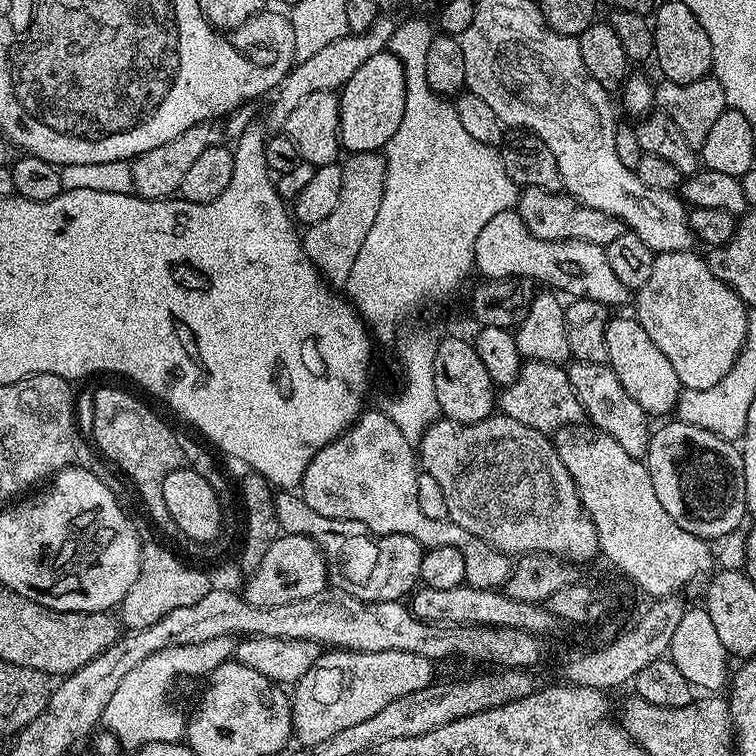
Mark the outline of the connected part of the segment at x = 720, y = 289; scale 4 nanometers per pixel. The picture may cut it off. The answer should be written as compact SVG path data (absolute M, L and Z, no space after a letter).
M683 250L661 252L656 256L654 270L650 270L650 282L646 282L646 286L635 293L634 316L646 334L650 334L650 342L654 342L654 346L658 346L658 350L670 358L670 366L674 366L674 374L678 374L681 385L685 389L706 390L716 382L722 382L730 366L734 366L746 338L749 309L729 284L712 273L707 259L694 253L692 250Z

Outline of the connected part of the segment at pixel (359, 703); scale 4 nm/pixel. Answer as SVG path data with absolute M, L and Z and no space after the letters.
M328 650L314 662L314 666L301 680L297 680L292 692L292 731L301 745L322 742L366 718L374 718L382 706L390 706L394 698L422 690L433 683L433 661L425 656L402 650L381 652L350 652Z

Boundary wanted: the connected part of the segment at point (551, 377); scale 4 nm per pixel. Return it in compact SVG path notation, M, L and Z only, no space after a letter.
M537 360L521 363L518 378L499 393L498 408L503 415L514 418L514 422L545 434L555 434L585 419L584 407L576 397L574 386L570 386L567 367Z

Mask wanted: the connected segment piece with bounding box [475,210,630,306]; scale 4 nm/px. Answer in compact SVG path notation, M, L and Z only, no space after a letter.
M516 210L494 214L494 218L486 222L482 234L478 234L475 267L478 272L480 268L481 277L492 282L507 276L529 276L532 280L541 280L544 283L541 285L549 289L569 292L572 298L597 300L609 306L630 300L629 288L622 286L614 275L605 245L585 240L543 240L524 225Z

